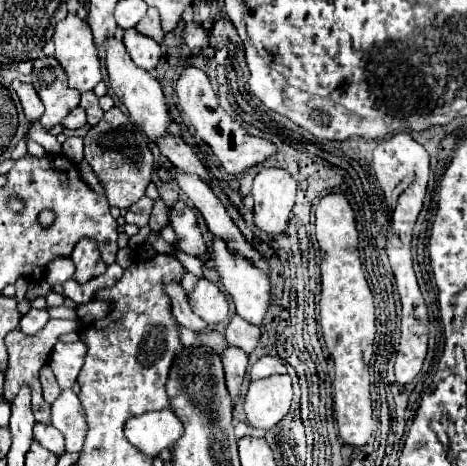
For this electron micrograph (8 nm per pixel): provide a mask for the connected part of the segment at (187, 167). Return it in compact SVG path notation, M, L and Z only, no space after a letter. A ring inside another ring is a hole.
M169 134L169 138L161 138L161 142L157 142L159 150L163 156L169 158L169 162L185 174L195 174L199 176L203 182L207 182L211 186L211 176L205 168L205 164L199 160L199 156L191 150L189 144L185 144L181 138L175 138L173 134Z

